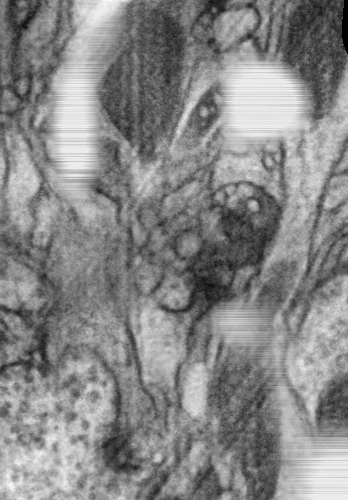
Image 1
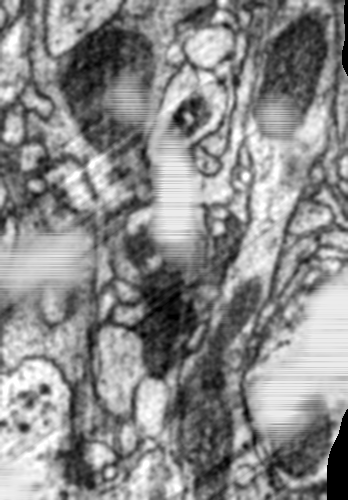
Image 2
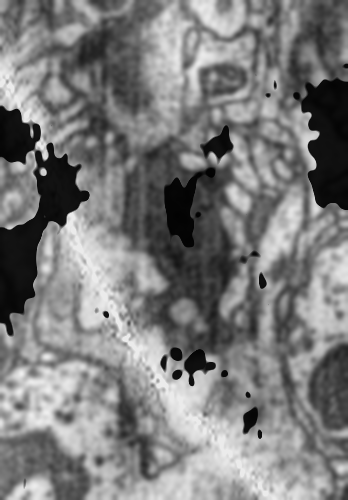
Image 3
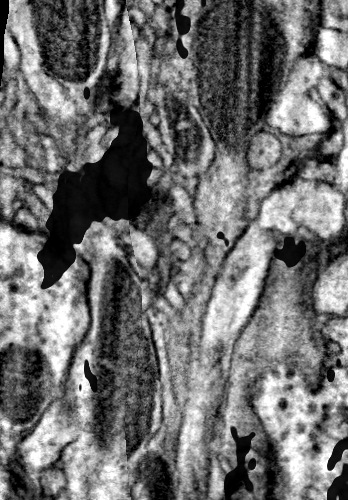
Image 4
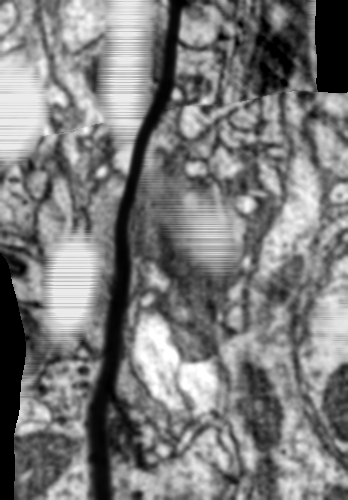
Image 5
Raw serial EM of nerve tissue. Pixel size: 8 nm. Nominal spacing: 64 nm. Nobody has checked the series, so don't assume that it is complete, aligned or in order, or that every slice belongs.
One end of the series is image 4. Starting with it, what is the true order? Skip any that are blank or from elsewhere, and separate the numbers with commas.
4, 1, 2, 5, 3

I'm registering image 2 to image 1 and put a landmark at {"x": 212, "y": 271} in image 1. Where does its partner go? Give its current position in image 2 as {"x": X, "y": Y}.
{"x": 174, "y": 290}

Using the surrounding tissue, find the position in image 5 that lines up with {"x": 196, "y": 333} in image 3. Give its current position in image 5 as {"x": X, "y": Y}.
{"x": 195, "y": 337}

